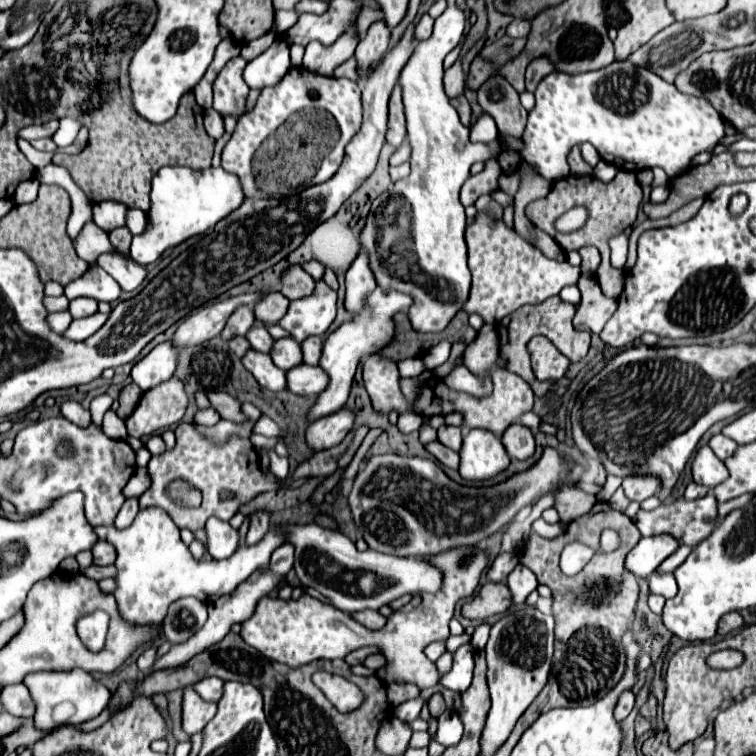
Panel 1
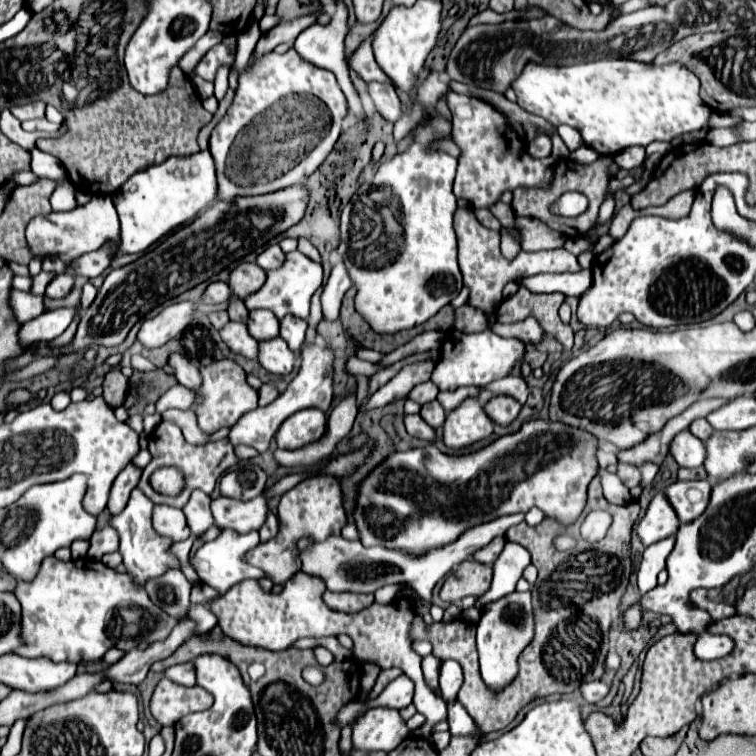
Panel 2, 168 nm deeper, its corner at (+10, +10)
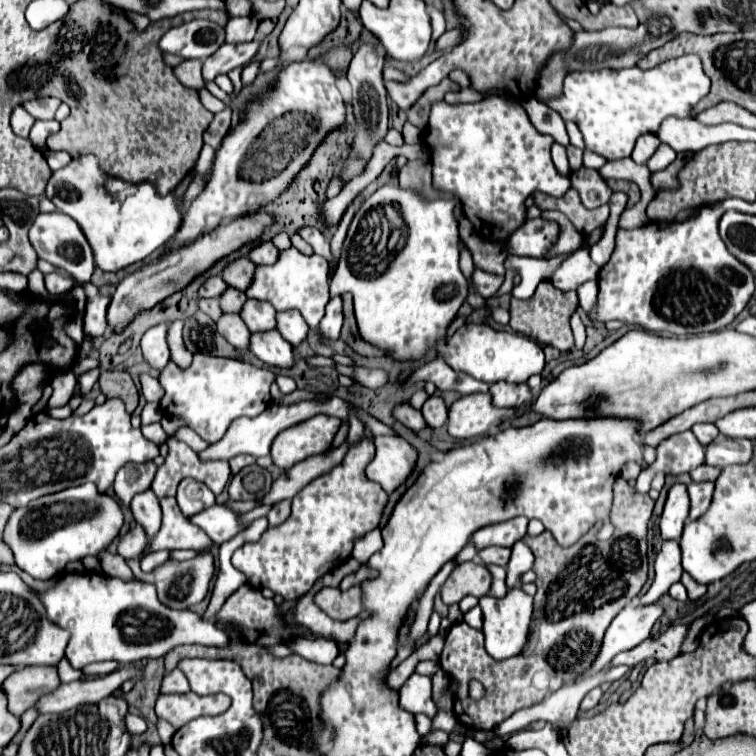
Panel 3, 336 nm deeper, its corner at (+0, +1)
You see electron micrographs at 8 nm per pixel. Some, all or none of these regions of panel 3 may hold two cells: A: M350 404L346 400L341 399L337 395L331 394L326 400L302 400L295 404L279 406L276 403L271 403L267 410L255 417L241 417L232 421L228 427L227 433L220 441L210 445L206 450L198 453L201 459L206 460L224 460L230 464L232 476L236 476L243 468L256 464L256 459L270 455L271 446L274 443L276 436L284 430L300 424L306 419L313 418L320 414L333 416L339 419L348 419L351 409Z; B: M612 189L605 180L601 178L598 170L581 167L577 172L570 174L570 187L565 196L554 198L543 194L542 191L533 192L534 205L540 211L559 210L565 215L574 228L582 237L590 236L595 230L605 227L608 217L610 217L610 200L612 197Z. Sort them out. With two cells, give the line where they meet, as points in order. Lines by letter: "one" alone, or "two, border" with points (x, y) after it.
A: two, border (256, 458), (247, 453), (239, 453), (228, 461)
B: two, border (570, 186), (576, 190), (581, 202), (586, 207), (593, 208), (604, 203), (608, 204)

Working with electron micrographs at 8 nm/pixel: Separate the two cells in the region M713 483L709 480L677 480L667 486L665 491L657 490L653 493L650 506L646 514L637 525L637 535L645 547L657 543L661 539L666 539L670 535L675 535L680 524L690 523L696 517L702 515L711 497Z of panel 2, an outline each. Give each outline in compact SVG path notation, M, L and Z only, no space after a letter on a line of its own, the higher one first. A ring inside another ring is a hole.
M677 480L667 486L665 495L678 514L681 524L702 515L711 497L713 483L709 480Z
M663 490L654 491L652 496L650 506L636 529L645 547L666 539L670 535L675 535L681 524L678 514L667 500L667 495Z

